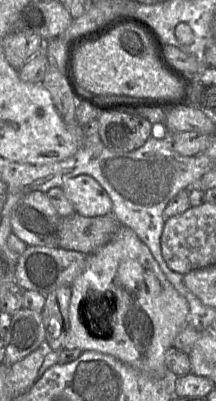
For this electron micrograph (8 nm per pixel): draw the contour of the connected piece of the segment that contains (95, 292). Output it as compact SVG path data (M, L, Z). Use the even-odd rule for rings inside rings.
M122 226L110 242L88 254L85 269L70 287L69 329L64 348L111 355L153 377L170 375L165 364L165 355L167 350L173 347L176 336L189 324L188 302L166 278L148 247L131 228ZM92 321L96 326L95 332L91 332L87 327L88 325L93 328Z

